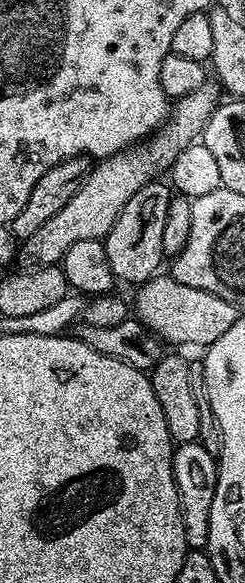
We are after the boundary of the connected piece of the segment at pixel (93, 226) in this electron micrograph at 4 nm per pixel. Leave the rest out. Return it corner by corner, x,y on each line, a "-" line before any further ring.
207,81
192,93
177,99
169,112
168,121
145,141
118,155
110,155
95,162
68,205
64,205
64,209
60,209
56,217
48,217
48,221
44,221
44,225
40,225
40,229
36,229
32,237
21,240
16,256
17,266
22,269
52,267
61,264
68,245
89,239
105,240
116,217
124,209
124,205
132,201
133,195
144,184
165,176
176,157
180,157
180,153
201,136
208,117
212,117
219,102
219,88

